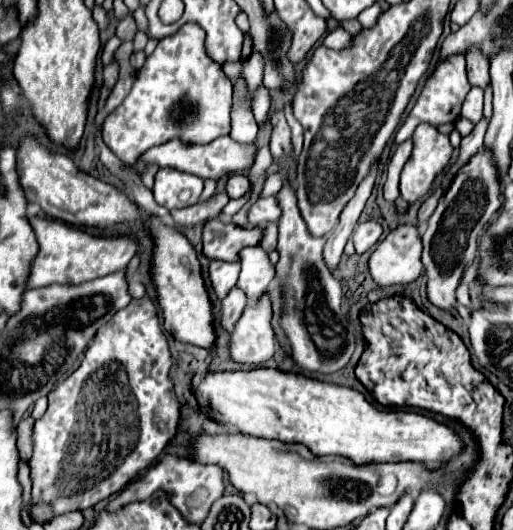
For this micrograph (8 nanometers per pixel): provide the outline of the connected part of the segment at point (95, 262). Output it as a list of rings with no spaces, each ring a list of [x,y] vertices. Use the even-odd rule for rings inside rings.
[[[29,218],[31,228],[37,236],[39,252],[33,258],[27,290],[29,288],[43,288],[51,284],[83,284],[119,270],[125,270],[129,260],[135,256],[137,246],[129,238],[95,238],[81,228],[67,226],[65,222],[51,220],[51,218]]]

